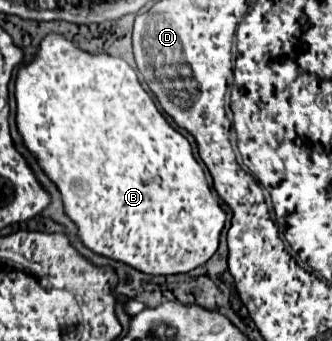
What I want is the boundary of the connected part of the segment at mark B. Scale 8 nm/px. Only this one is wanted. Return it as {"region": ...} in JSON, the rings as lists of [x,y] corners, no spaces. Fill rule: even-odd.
{"region":[[[47,34],[35,58],[17,72],[17,130],[25,148],[59,188],[63,212],[75,222],[77,238],[85,248],[143,274],[189,272],[217,252],[227,214],[209,188],[203,166],[193,158],[189,140],[157,110],[139,84],[145,78],[137,69],[109,54],[89,54],[63,34]]]}

